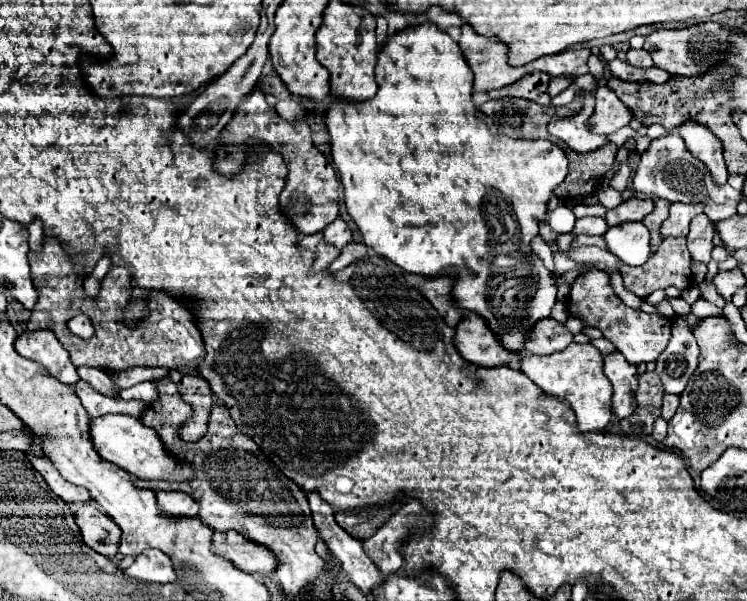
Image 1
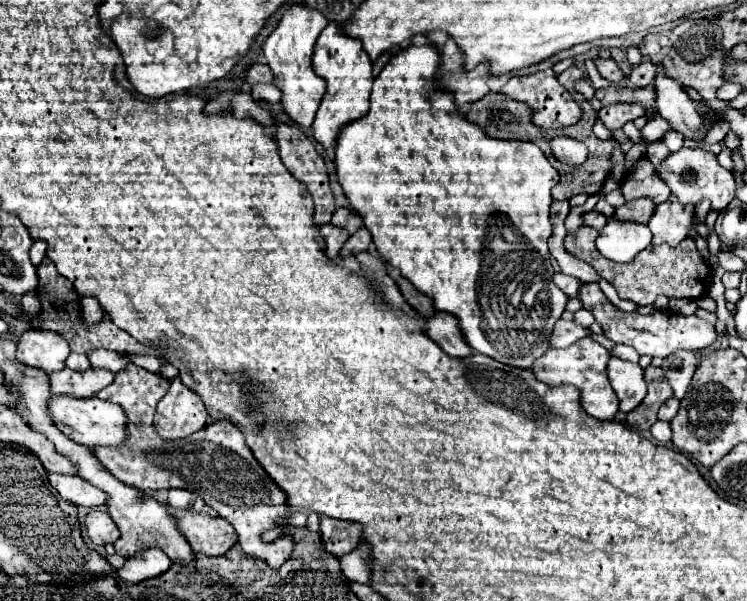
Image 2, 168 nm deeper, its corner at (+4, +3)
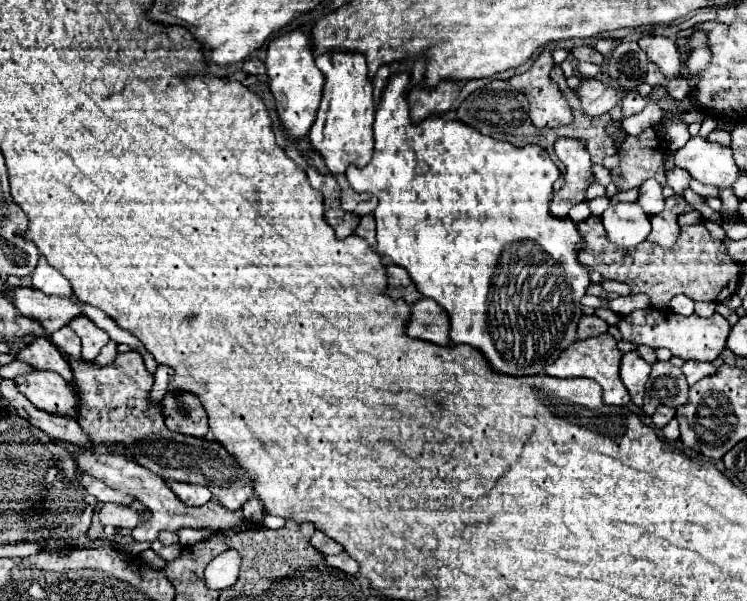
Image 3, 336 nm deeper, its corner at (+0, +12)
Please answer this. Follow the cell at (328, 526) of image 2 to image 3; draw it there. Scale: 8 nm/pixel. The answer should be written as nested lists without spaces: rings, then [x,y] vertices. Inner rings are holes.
[[[316,530],[316,532],[312,534],[310,544],[312,544],[312,548],[316,548],[320,554],[340,554],[340,552],[342,552],[342,546],[336,544],[334,540],[330,540],[330,538],[328,538],[324,532],[320,532],[320,530]]]

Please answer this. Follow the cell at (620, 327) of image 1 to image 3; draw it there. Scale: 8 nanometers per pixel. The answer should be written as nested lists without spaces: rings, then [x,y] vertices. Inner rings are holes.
[[[644,308],[640,312],[634,312],[620,320],[618,330],[624,340],[634,344],[646,344],[652,348],[668,348],[674,356],[680,356],[682,360],[702,360],[702,362],[714,362],[720,352],[726,346],[730,324],[724,316],[712,314],[710,318],[700,318],[696,314],[692,316],[680,316],[674,314],[670,308]]]

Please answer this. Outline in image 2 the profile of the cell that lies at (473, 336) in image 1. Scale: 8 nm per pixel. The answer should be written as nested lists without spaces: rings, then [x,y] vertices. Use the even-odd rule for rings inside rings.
[[[438,311],[436,317],[428,319],[426,333],[432,341],[436,341],[452,357],[472,355],[472,347],[468,347],[468,341],[464,341],[464,333],[458,327],[458,319],[450,313]]]

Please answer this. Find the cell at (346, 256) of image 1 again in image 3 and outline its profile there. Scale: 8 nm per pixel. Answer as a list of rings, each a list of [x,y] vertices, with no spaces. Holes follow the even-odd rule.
[[[366,214],[362,216],[358,228],[356,228],[356,236],[364,238],[370,246],[376,244],[376,222],[374,222],[374,216],[372,214]]]

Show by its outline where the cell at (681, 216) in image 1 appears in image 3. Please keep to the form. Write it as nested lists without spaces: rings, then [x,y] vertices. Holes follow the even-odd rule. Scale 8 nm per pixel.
[[[660,212],[660,214],[654,214],[650,216],[652,220],[652,232],[648,234],[648,240],[650,242],[656,242],[664,248],[672,246],[678,238],[678,232],[680,232],[680,226],[678,226],[678,214],[676,212]]]

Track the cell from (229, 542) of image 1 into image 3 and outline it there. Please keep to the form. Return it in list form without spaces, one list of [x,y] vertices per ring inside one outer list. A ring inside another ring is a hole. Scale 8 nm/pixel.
[[[76,452],[76,460],[78,460],[78,466],[82,472],[94,476],[94,478],[100,478],[104,480],[110,488],[114,490],[120,490],[120,492],[126,492],[130,496],[134,496],[138,502],[142,502],[144,506],[148,506],[148,510],[152,512],[152,520],[150,522],[140,522],[132,532],[130,532],[130,538],[136,540],[136,542],[154,542],[156,540],[156,534],[160,530],[180,530],[180,528],[214,528],[214,530],[228,530],[232,528],[234,524],[240,522],[240,512],[232,512],[216,502],[208,502],[200,508],[190,508],[186,504],[182,504],[174,494],[172,490],[168,490],[166,482],[156,476],[154,472],[150,472],[148,468],[136,464],[136,462],[130,462],[130,460],[124,460],[122,456],[98,456],[94,452]]]

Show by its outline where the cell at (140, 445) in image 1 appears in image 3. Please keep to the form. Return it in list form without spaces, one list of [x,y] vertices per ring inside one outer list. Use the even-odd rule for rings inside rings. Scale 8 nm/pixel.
[[[32,370],[14,378],[18,390],[40,410],[52,414],[76,414],[78,396],[74,384],[48,370]]]

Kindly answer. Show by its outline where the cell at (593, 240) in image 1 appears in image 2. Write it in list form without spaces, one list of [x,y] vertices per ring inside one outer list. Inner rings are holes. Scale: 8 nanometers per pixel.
[[[580,227],[576,233],[566,235],[564,245],[570,253],[588,261],[600,273],[600,277],[610,281],[622,299],[632,299],[638,305],[648,305],[648,303],[654,303],[658,295],[696,299],[696,297],[702,297],[708,293],[708,287],[712,283],[712,269],[702,261],[700,253],[696,249],[696,243],[692,239],[686,237],[676,247],[648,245],[648,249],[644,249],[632,263],[620,265],[620,263],[608,261],[604,255],[600,255],[600,251],[594,245],[596,233],[598,233],[596,229]]]

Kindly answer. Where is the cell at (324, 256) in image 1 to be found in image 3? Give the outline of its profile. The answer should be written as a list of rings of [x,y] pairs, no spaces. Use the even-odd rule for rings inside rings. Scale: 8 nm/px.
[[[344,212],[344,214],[342,214],[342,218],[340,218],[340,224],[336,224],[336,226],[334,226],[336,236],[346,238],[346,236],[354,234],[354,230],[356,230],[358,222],[360,222],[360,216],[356,216],[354,212]]]

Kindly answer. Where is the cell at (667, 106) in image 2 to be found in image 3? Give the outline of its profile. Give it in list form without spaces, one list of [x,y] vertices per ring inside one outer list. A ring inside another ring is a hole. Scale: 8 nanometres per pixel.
[[[644,36],[638,40],[640,48],[648,54],[648,60],[654,62],[668,80],[678,78],[680,70],[680,52],[676,48],[676,42],[666,36]]]

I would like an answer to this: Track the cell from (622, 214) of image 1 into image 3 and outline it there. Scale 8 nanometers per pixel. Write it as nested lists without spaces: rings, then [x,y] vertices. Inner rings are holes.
[[[654,178],[646,180],[646,182],[642,184],[642,188],[640,188],[640,198],[638,198],[636,204],[640,204],[648,216],[652,216],[652,214],[656,214],[656,212],[662,212],[662,210],[664,210],[662,184],[658,184]]]

